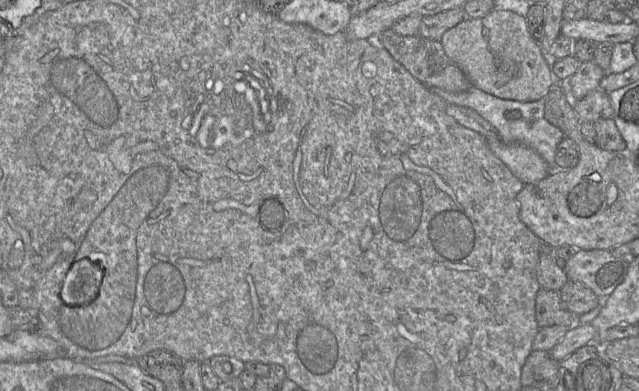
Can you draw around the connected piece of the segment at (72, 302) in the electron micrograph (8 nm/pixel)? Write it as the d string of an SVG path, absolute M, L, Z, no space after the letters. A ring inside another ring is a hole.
M82 259L69 271L62 290L62 299L70 306L89 305L97 299L102 282L101 266Z

